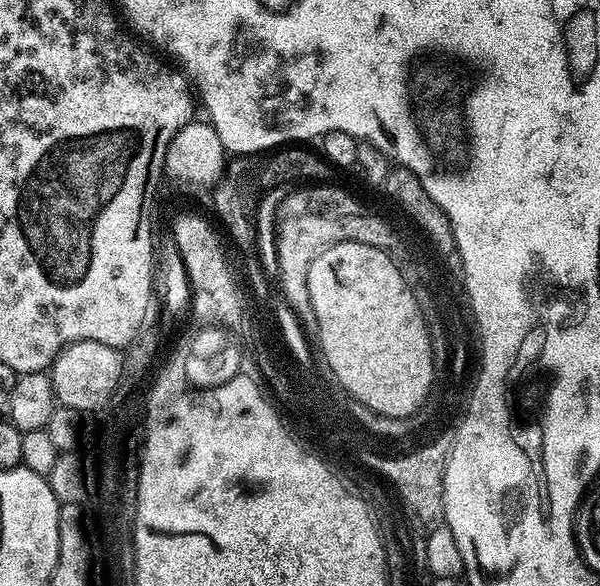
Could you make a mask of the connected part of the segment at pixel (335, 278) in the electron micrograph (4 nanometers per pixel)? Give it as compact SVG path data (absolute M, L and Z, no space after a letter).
M351 241L330 245L310 264L306 290L312 299L312 321L323 344L320 353L337 384L372 412L392 417L411 416L421 408L422 393L427 393L430 349L426 349L426 333L422 333L422 321L418 321L418 309L410 301L406 285L398 281L394 265L382 254L384 251L376 247Z

